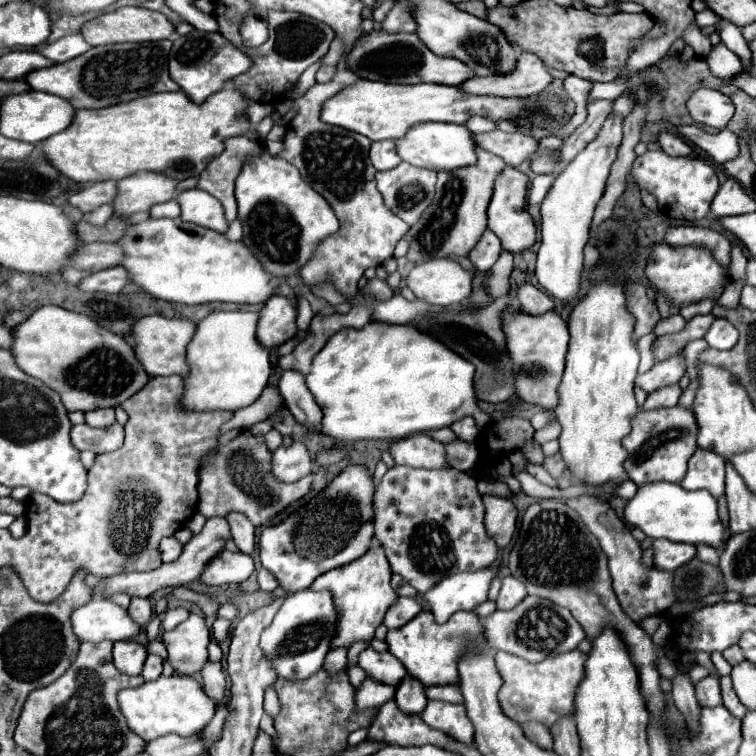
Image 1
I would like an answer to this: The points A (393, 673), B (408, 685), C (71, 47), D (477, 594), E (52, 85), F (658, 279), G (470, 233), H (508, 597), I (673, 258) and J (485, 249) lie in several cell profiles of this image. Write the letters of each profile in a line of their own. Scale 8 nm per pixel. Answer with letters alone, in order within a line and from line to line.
A
B
C
D
E
F I
G
H
J

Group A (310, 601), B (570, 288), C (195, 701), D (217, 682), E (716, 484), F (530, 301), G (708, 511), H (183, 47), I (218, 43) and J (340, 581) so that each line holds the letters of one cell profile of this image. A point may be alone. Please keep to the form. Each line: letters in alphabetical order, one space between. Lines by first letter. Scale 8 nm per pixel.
A
B
C
D
E
F
G
H I
J

